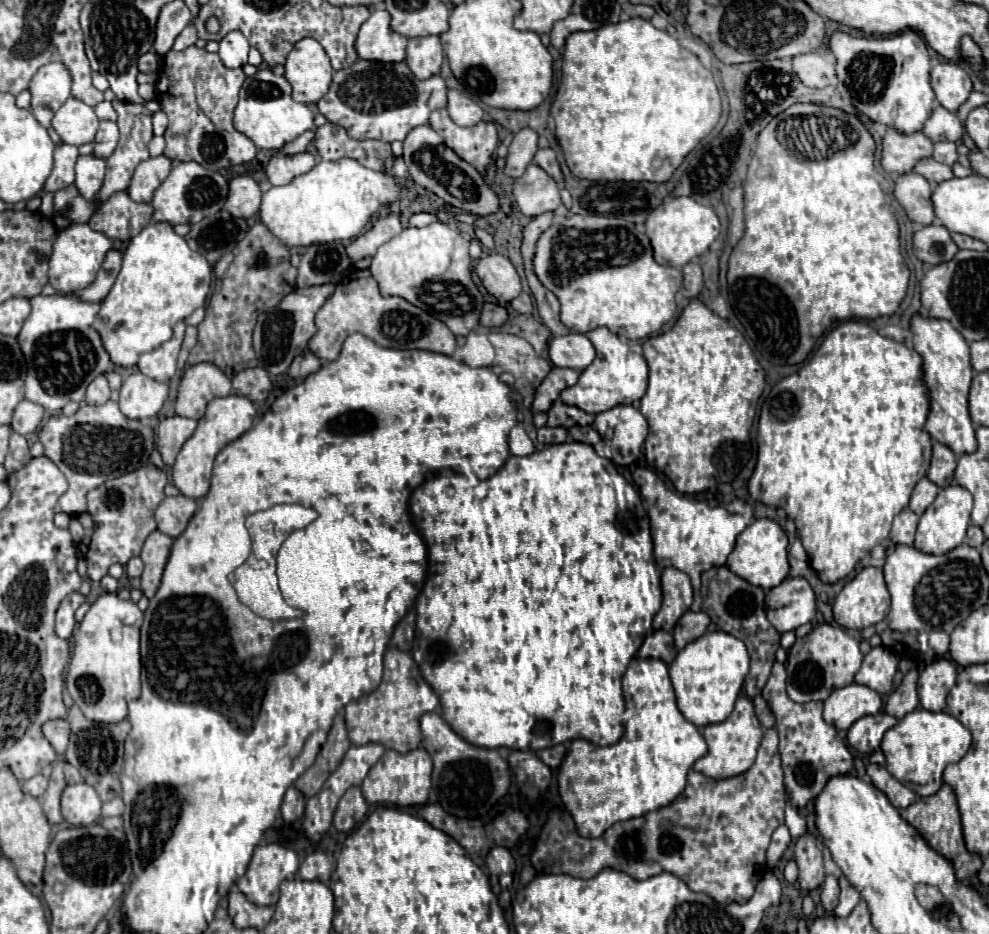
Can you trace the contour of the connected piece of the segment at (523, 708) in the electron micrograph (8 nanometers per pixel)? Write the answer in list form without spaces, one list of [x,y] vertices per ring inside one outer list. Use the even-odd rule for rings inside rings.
[[[568,441],[560,445],[548,445],[546,449],[526,457],[510,455],[504,467],[486,481],[466,479],[464,475],[444,475],[428,479],[412,493],[410,515],[412,521],[416,521],[414,525],[428,547],[428,579],[416,599],[418,617],[412,657],[418,663],[422,677],[440,697],[442,715],[448,725],[468,743],[486,749],[510,747],[520,751],[540,751],[572,739],[586,739],[600,747],[614,745],[622,737],[626,725],[626,707],[620,679],[628,663],[644,643],[644,637],[652,630],[652,620],[662,603],[660,573],[652,557],[654,543],[650,535],[650,521],[632,482],[610,460],[600,457],[592,449],[592,445]]]

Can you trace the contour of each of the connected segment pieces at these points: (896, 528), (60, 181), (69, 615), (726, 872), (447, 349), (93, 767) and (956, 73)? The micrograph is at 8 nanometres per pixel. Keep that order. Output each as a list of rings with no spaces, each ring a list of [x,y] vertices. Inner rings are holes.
[[[904,509],[900,515],[896,515],[896,519],[892,523],[892,533],[890,533],[892,543],[912,545],[916,527],[918,527],[918,515],[912,513],[910,509]]]
[[[58,143],[54,149],[54,167],[48,177],[44,191],[58,191],[74,183],[74,165],[78,159],[78,149],[68,143]]]
[[[70,593],[68,597],[64,597],[64,601],[60,603],[58,607],[58,613],[56,613],[56,635],[60,639],[70,639],[72,637],[72,631],[74,631],[74,625],[76,625],[76,619],[74,619],[74,613],[76,609],[86,601],[84,595],[80,593]]]
[[[766,729],[764,739],[758,747],[758,757],[746,773],[730,779],[710,779],[702,773],[690,771],[686,789],[676,801],[652,813],[646,813],[644,817],[616,823],[598,839],[580,837],[570,813],[554,809],[532,847],[530,861],[536,873],[566,873],[580,879],[590,879],[606,867],[624,871],[634,879],[648,879],[662,871],[668,871],[678,875],[692,891],[706,893],[722,905],[730,905],[734,901],[746,903],[756,889],[756,877],[760,875],[760,869],[766,867],[766,849],[770,845],[770,837],[776,827],[784,825],[784,805],[786,789],[780,767],[778,733],[776,729]]]
[[[352,269],[336,285],[336,291],[316,313],[316,335],[310,339],[308,349],[322,361],[334,361],[340,353],[344,339],[352,333],[362,333],[382,347],[392,349],[426,349],[434,353],[452,355],[456,349],[454,333],[430,313],[414,307],[402,297],[382,297],[376,279],[368,269]]]
[[[76,705],[70,707],[66,721],[70,723],[70,729],[72,729],[70,745],[68,745],[68,751],[64,755],[66,761],[80,771],[84,781],[98,791],[102,801],[110,801],[110,799],[118,797],[122,793],[122,789],[120,789],[120,771],[122,771],[124,739],[130,731],[128,721],[124,719],[120,723],[96,723],[96,721],[86,719]]]
[[[938,63],[930,73],[938,103],[948,111],[958,111],[972,93],[972,81],[966,69],[956,63]]]

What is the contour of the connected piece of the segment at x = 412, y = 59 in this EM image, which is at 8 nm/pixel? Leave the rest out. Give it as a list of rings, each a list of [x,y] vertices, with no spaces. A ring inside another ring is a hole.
[[[418,37],[408,41],[406,63],[420,79],[428,79],[440,73],[444,61],[444,51],[438,37]]]

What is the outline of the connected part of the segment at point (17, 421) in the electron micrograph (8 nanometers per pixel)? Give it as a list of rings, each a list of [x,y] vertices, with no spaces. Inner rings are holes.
[[[20,401],[20,405],[14,411],[12,419],[12,429],[20,435],[28,435],[40,427],[44,419],[44,409],[32,401]]]

